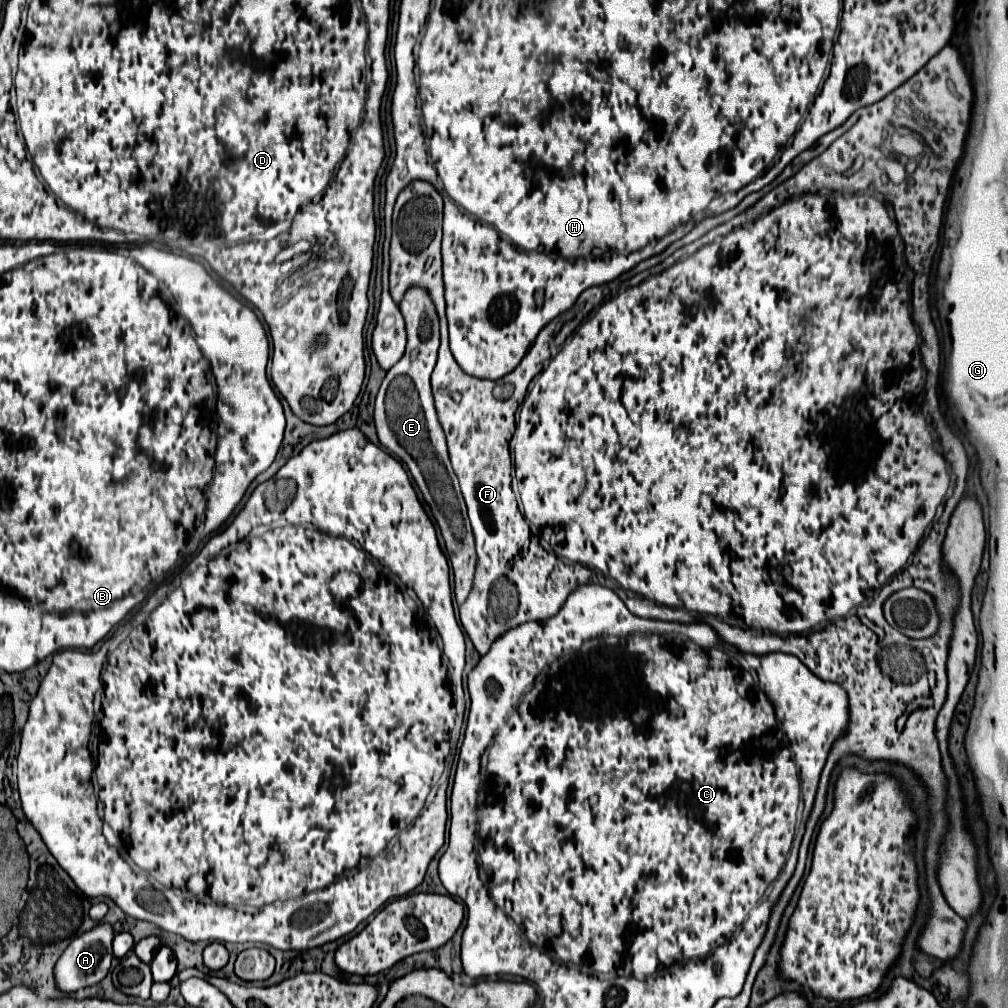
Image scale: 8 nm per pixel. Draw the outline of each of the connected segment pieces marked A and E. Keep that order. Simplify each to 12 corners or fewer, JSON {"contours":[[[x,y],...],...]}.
{"contours":[[[108,922],[74,938],[54,968],[58,988],[76,992],[108,974]],[[430,292],[400,302],[408,344],[376,396],[380,444],[402,458],[446,542],[456,600],[474,584],[466,504],[436,420]]]}

